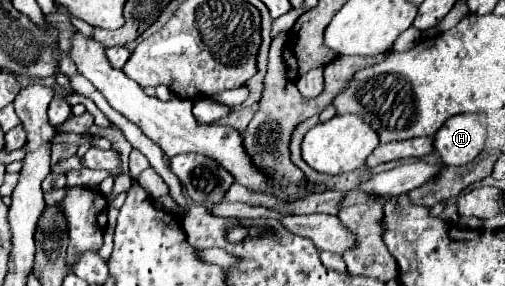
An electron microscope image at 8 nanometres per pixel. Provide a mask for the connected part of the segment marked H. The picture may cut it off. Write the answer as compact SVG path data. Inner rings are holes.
M458 114L442 124L434 136L434 150L444 166L464 166L484 148L486 126L482 114Z

